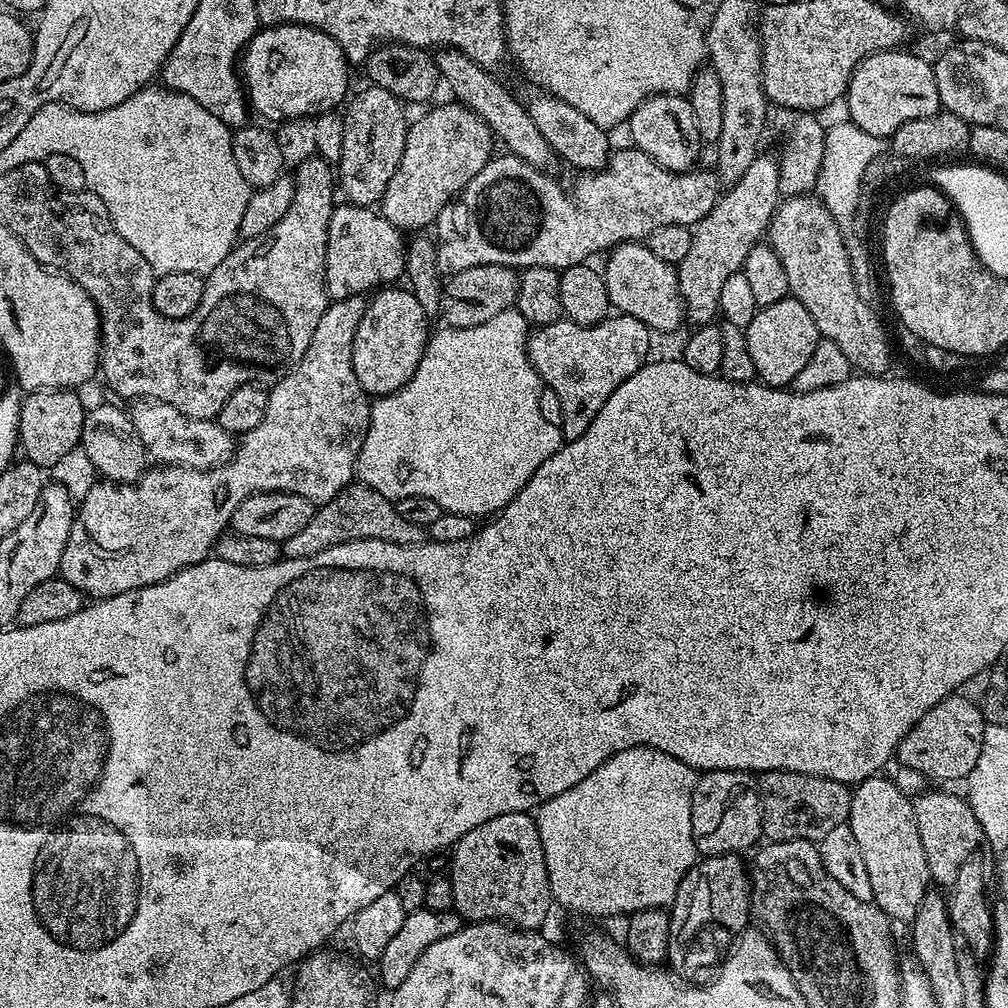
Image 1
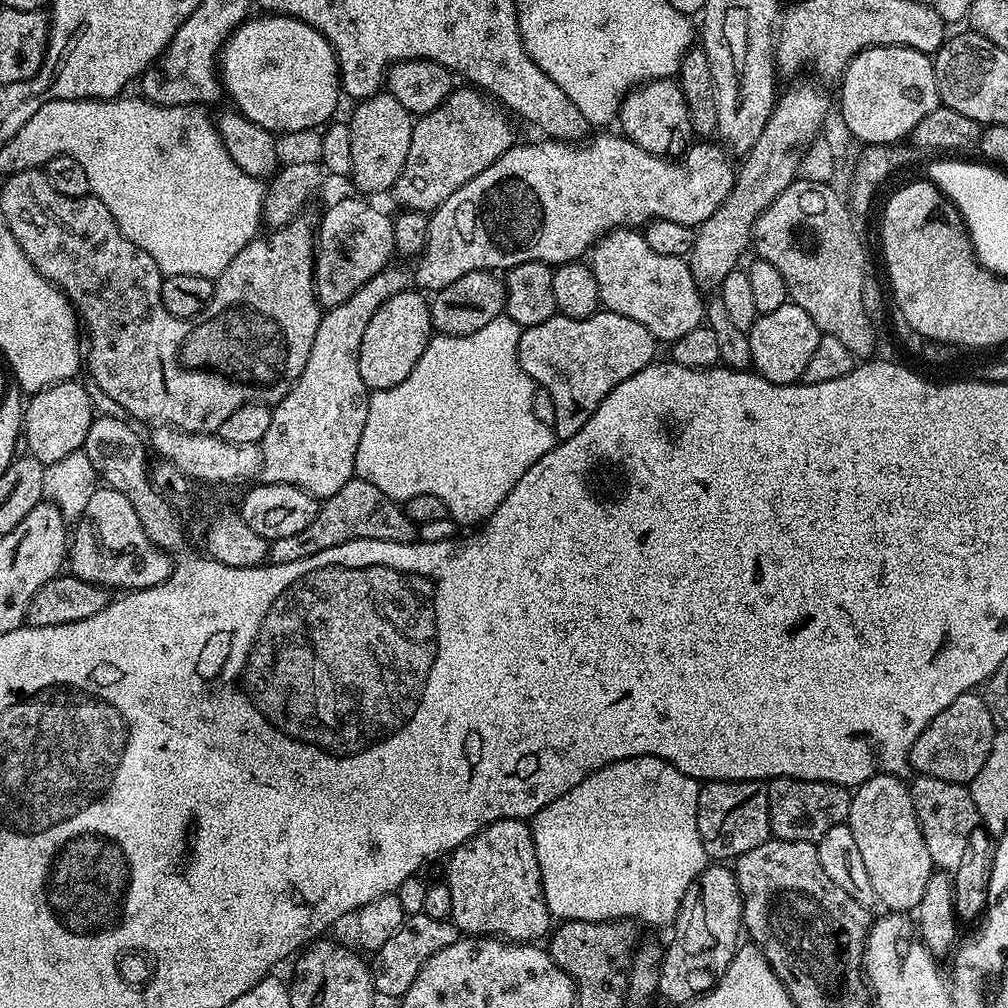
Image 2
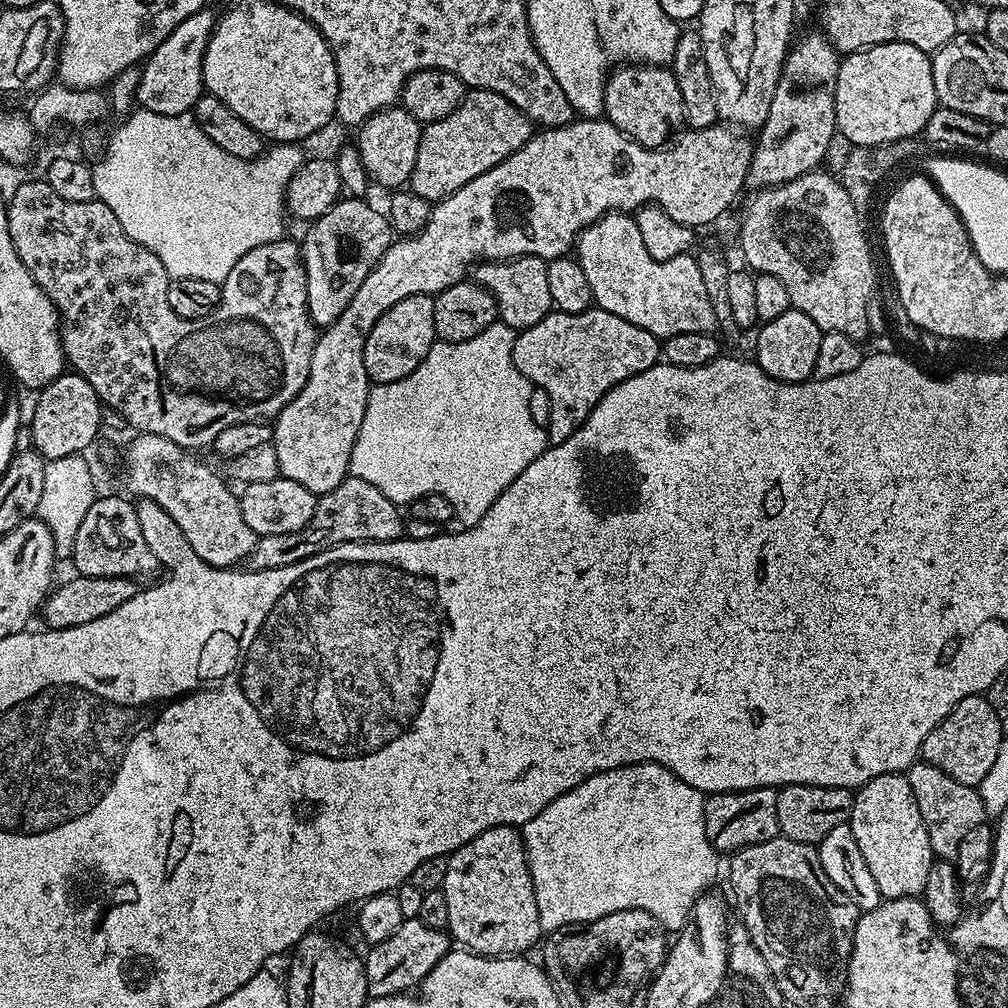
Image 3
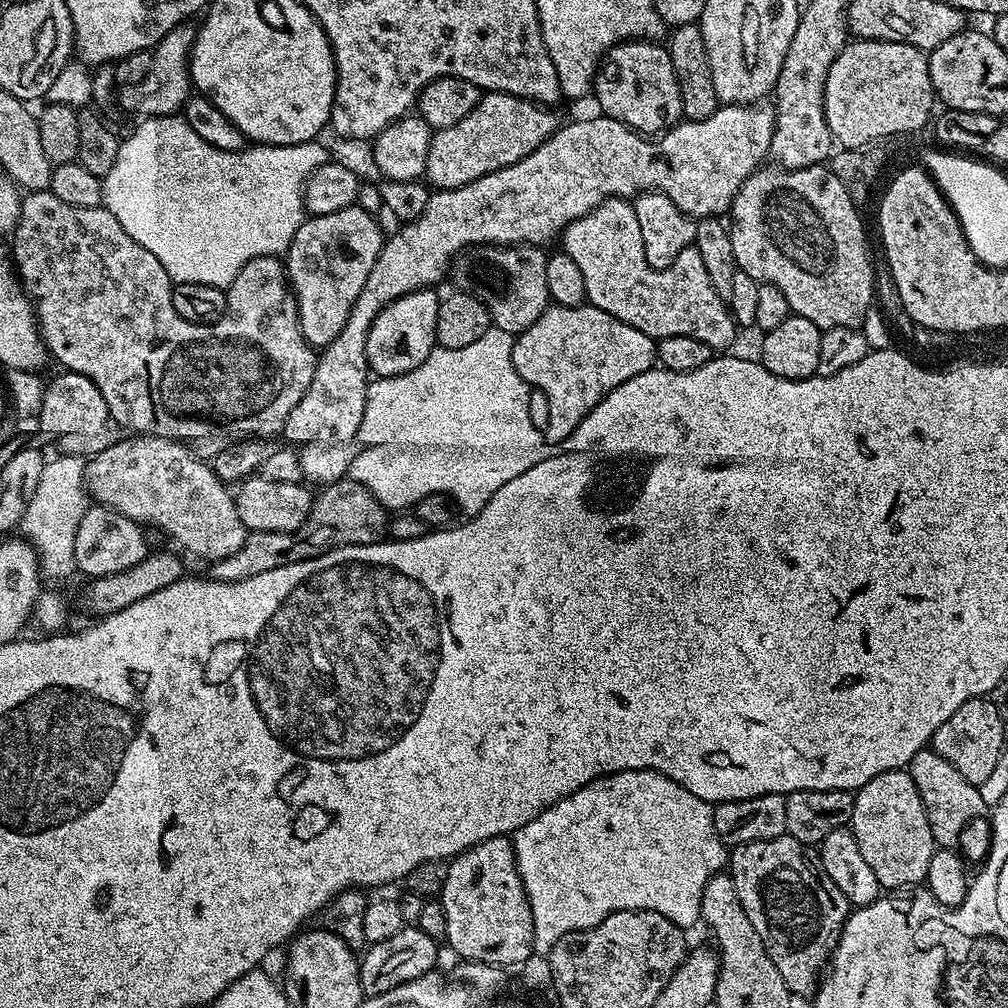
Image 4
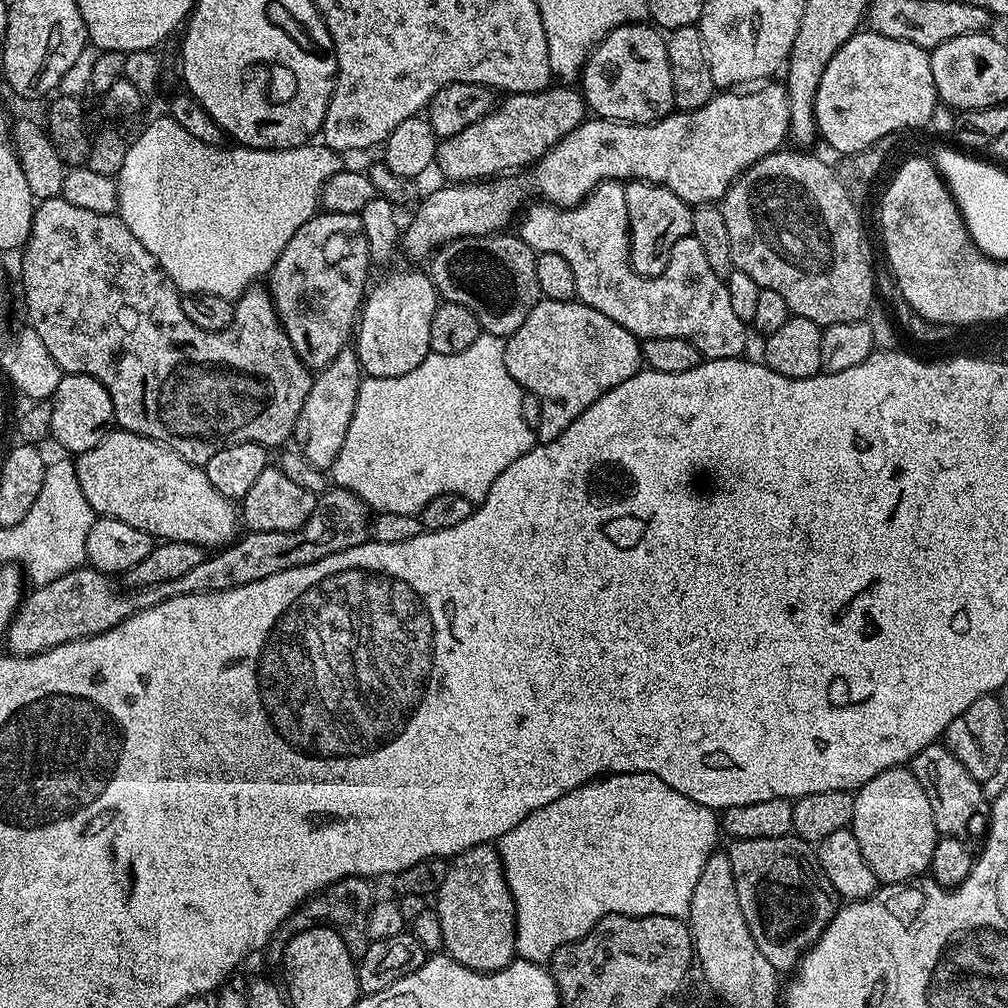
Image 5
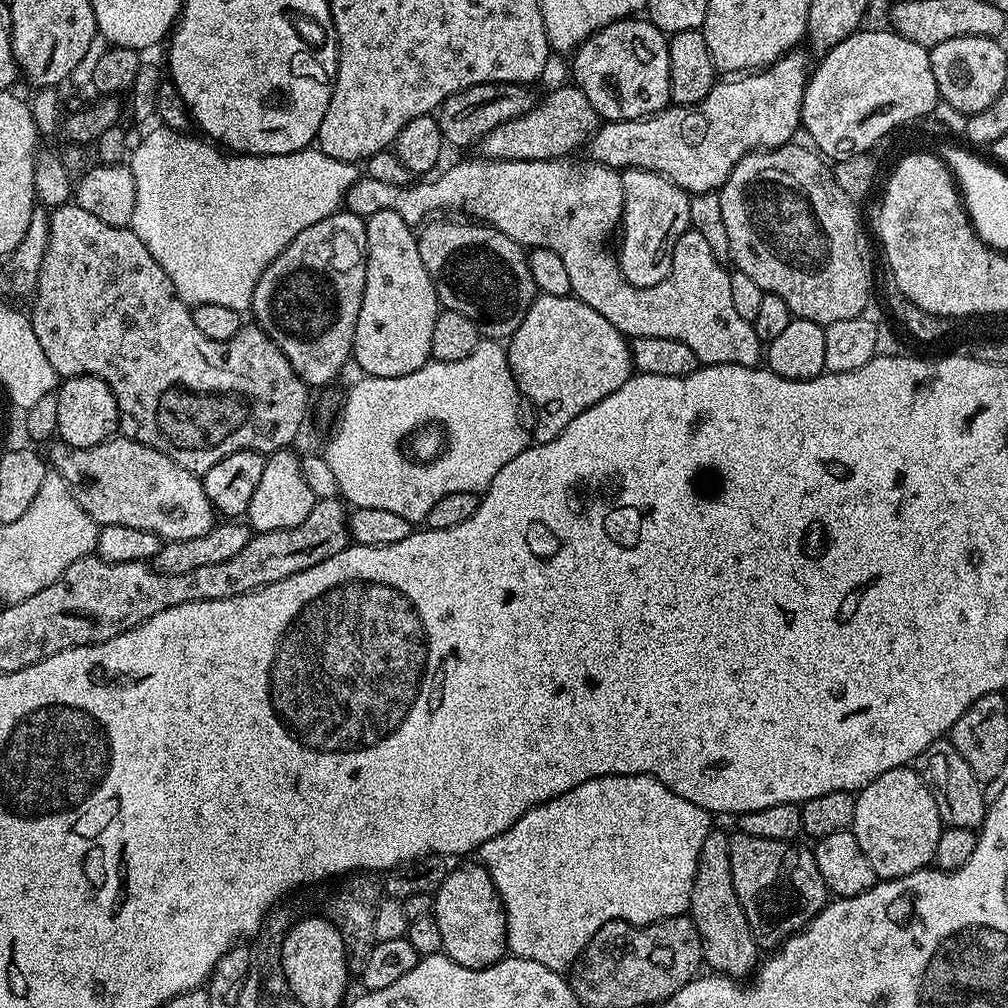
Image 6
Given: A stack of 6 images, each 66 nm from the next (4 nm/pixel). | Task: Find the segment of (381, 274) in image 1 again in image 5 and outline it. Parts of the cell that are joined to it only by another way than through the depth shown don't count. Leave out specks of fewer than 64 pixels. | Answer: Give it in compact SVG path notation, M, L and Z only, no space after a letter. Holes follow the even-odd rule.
M321 211L298 229L294 238L286 242L286 250L282 250L282 254L276 259L276 265L267 277L266 287L272 293L272 303L276 306L280 327L288 335L290 346L294 346L298 358L308 369L324 368L334 362L334 358L338 358L342 349L349 347L354 336L354 325L366 299L366 285L369 283L368 255L368 239L359 215Z

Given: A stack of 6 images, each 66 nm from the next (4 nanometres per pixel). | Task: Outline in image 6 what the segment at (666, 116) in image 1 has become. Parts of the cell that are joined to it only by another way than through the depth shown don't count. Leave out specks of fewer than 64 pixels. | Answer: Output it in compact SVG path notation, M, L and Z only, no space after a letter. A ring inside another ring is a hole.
M625 18L615 20L612 24L607 24L604 29L595 34L588 40L581 42L579 48L575 49L572 60L572 76L577 88L582 89L586 94L586 98L590 98L590 106L594 106L594 110L605 121L613 120L642 120L645 116L655 116L658 112L663 112L669 107L672 95L670 94L670 54L668 53L668 40L665 33L659 32L653 25L651 20L647 18Z

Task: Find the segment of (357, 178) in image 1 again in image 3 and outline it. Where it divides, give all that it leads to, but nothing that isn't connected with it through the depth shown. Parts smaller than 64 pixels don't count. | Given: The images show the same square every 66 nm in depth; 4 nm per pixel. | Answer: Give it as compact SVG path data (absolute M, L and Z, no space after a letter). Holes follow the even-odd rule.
M402 106L383 108L359 125L360 137L355 138L354 145L360 152L365 174L373 185L381 184L387 190L400 190L411 181L421 131L422 125Z

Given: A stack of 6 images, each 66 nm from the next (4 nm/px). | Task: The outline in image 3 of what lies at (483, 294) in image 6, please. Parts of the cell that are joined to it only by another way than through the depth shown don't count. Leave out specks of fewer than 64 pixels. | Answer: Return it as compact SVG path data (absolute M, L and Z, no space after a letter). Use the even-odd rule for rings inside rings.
M519 256L513 260L477 263L470 276L494 298L499 323L509 324L513 330L523 330L534 326L534 322L542 322L542 318L553 311L547 269L548 261L542 258Z

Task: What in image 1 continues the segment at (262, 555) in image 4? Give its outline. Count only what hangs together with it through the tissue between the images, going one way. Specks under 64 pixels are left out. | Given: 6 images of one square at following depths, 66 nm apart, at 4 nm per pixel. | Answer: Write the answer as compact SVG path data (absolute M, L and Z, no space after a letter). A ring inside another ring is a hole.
M353 482L346 485L337 496L330 498L330 502L319 505L313 511L310 523L300 533L282 541L282 552L289 560L314 558L314 554L322 554L334 546L355 540L381 540L414 548L425 543L426 529L414 526L414 522L406 522L406 518L398 514L395 503L378 494L378 490Z

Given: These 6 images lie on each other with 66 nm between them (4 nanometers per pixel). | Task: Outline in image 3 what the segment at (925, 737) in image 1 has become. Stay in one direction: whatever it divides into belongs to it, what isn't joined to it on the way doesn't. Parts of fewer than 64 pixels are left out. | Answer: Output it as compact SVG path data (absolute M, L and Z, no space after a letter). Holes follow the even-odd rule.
M984 694L962 698L930 734L926 734L926 742L922 742L919 759L930 766L938 766L938 770L950 774L958 782L976 788L986 778L990 766L998 758L998 746L1005 740L998 714L991 708Z

